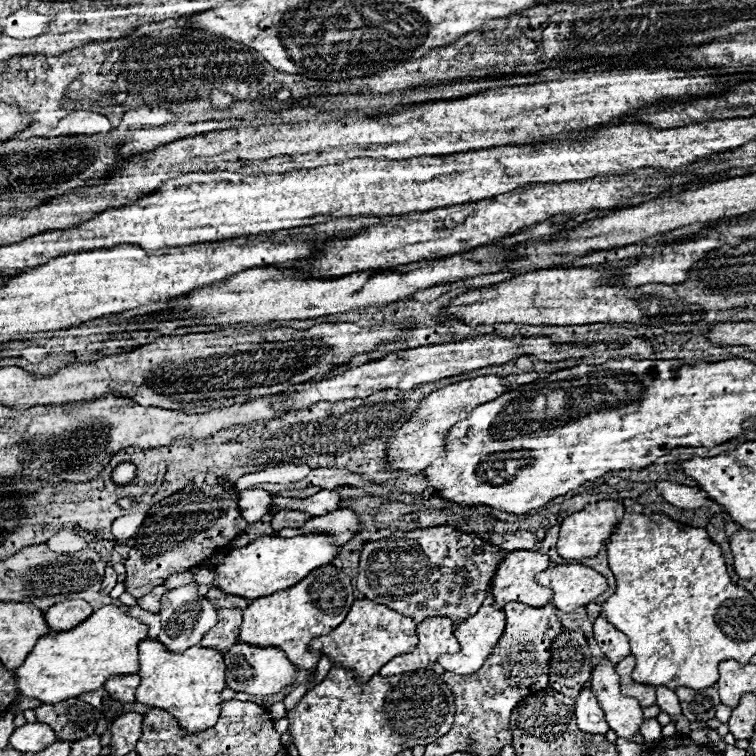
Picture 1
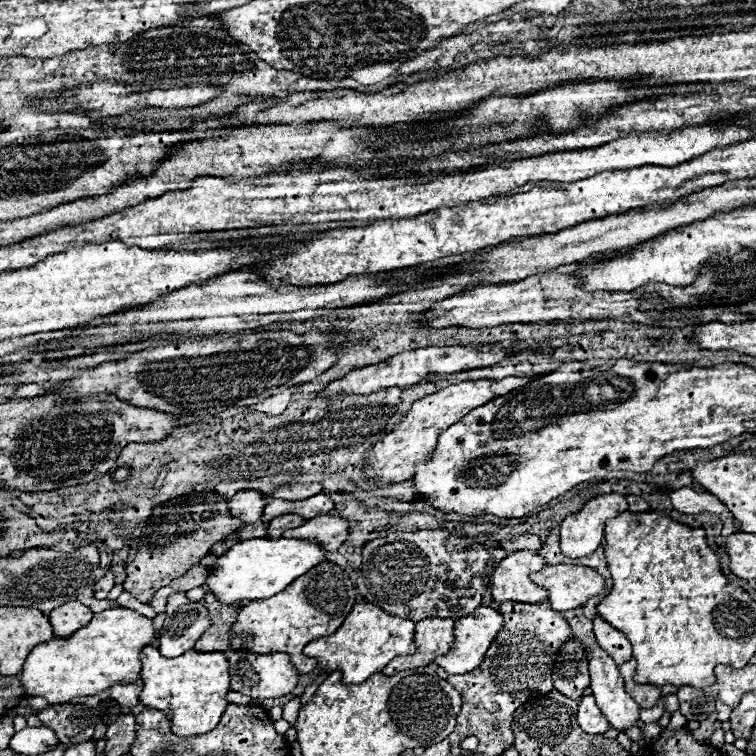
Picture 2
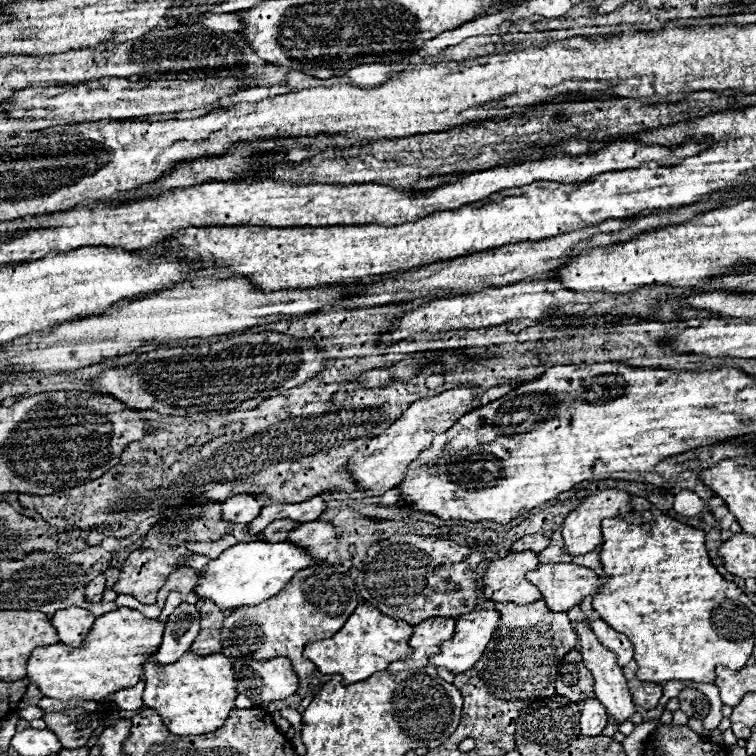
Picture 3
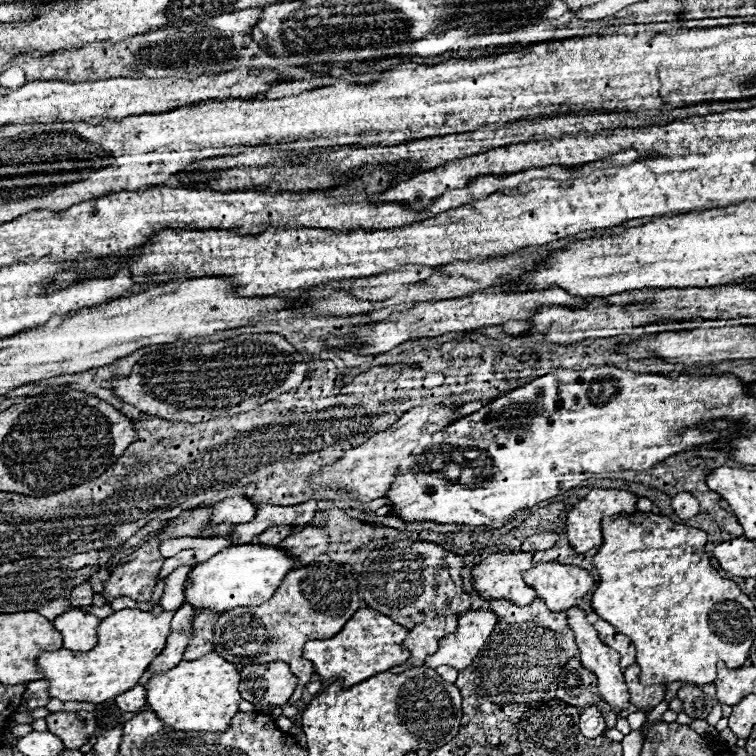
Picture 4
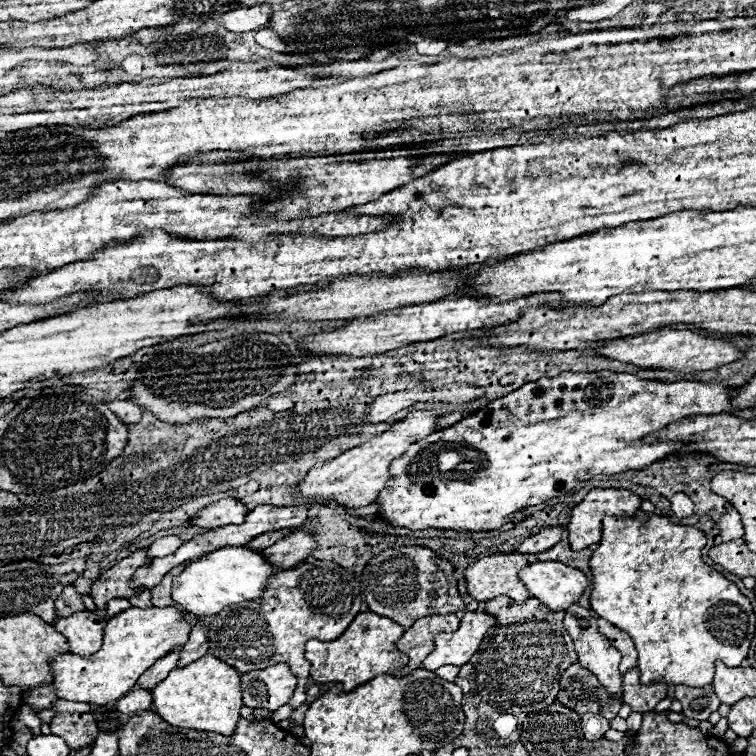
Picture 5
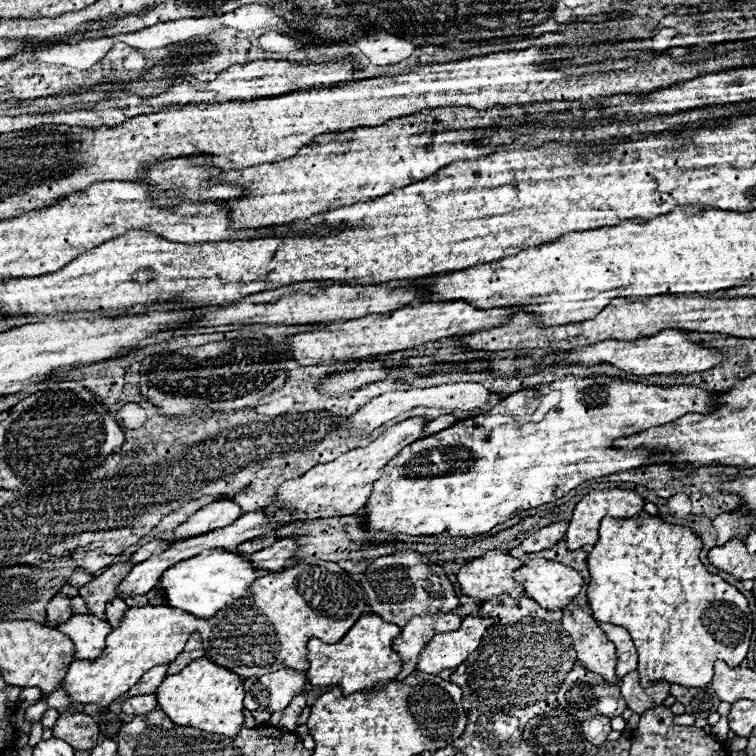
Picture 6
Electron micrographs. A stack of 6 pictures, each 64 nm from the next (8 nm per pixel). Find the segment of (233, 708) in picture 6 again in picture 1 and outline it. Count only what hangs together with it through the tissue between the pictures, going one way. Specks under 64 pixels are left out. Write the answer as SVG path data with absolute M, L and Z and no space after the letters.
M142 640L140 646L140 686L136 690L136 700L162 708L176 716L180 728L186 734L208 730L216 724L220 716L220 692L226 688L226 664L218 650L194 646L182 654L168 652L156 640Z

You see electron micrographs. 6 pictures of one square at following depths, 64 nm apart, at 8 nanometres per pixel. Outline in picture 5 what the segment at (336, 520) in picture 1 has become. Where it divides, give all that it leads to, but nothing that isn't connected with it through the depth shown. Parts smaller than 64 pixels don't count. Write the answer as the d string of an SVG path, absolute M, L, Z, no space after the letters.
M296 532L296 534L285 536L284 540L278 540L272 546L264 548L264 552L268 552L268 556L272 556L272 560L276 560L276 564L280 564L280 570L290 570L290 568L294 568L294 564L306 562L306 558L314 550L314 546L316 546L314 536L310 536L306 532Z

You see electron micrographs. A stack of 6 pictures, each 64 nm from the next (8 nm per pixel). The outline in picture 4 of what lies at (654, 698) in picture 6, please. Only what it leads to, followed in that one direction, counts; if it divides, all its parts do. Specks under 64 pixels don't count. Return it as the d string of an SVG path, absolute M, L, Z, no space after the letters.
M632 664L624 670L624 682L626 682L628 692L630 692L630 704L634 704L638 710L650 712L656 704L660 704L664 700L666 684L644 686L644 684L640 684L638 674L640 674L638 664Z

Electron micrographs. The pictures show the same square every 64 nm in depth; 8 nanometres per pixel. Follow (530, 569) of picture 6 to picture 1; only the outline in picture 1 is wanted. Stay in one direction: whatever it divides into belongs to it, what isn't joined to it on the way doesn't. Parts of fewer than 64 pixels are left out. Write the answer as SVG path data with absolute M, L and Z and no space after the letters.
M552 564L544 572L536 574L536 582L552 588L552 604L562 612L572 612L578 606L586 606L608 588L602 574L582 564Z

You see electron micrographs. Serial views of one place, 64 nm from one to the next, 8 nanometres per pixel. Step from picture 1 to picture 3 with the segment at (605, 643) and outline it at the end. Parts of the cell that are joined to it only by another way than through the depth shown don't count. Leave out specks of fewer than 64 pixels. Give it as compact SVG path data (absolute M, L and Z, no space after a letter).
M596 620L596 622L592 622L590 626L592 626L594 634L598 636L600 644L618 654L618 664L620 664L620 666L626 666L630 660L634 660L632 642L630 642L624 634L612 630L608 624L604 624L604 620Z

